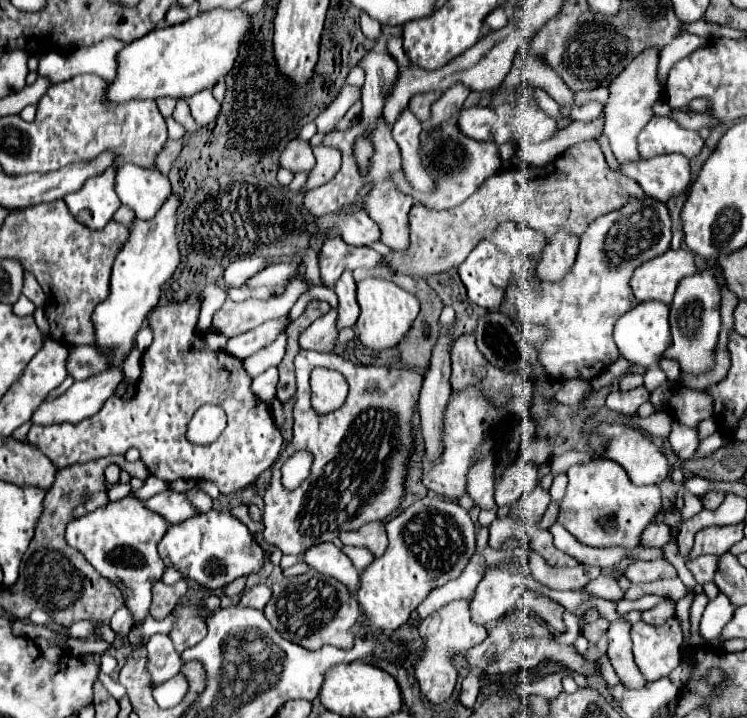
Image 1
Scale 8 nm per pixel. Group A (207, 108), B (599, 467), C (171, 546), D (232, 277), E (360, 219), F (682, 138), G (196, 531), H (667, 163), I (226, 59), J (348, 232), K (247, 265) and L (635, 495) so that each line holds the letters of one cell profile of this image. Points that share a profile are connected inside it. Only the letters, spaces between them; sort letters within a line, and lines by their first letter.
A
B L
C G
D K
E J
F
H
I

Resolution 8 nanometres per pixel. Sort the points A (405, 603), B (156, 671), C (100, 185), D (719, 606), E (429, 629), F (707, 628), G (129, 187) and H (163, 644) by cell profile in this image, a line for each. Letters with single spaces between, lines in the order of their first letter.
A
B H
C
D F
E
G

